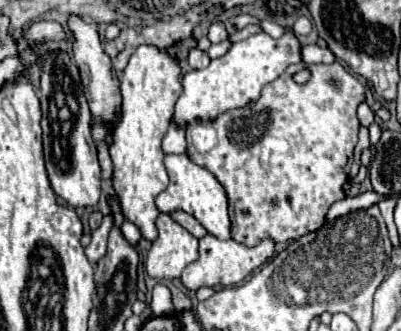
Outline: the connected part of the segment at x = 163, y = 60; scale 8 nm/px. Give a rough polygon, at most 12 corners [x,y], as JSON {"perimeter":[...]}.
{"perimeter":[[140,45],[122,71],[112,181],[154,241],[168,187],[160,143],[182,93],[168,51]]}

